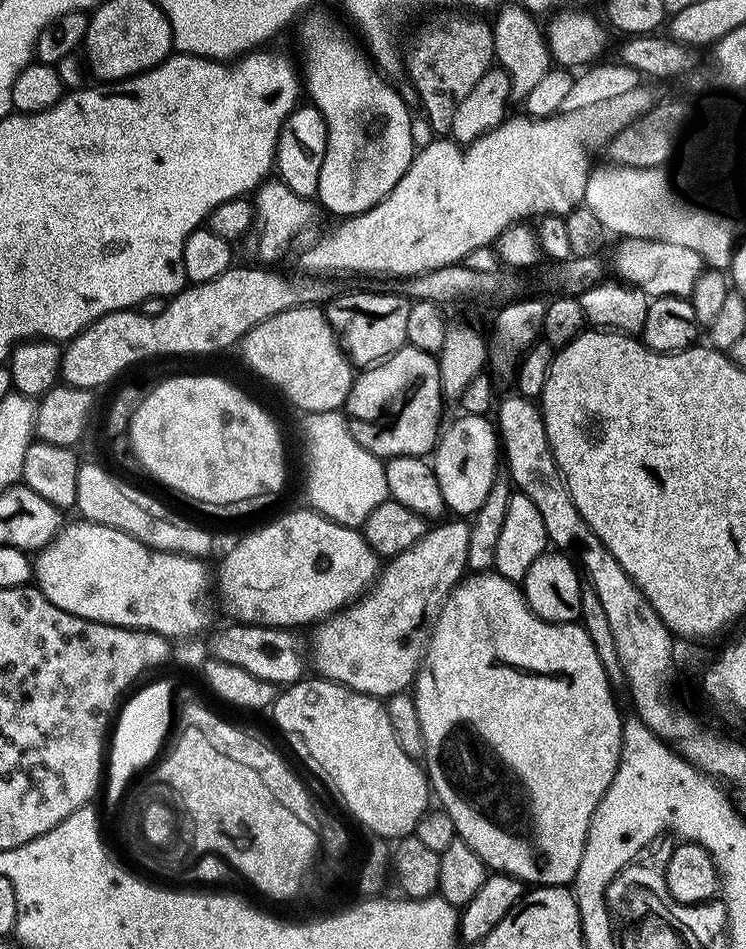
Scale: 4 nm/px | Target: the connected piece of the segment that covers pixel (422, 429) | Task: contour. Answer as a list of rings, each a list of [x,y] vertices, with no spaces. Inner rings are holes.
[[[405,346],[361,372],[364,373],[353,379],[346,405],[347,415],[357,420],[351,425],[352,437],[366,451],[381,458],[427,457],[438,443],[442,431],[440,411],[446,405],[439,359],[421,348]]]

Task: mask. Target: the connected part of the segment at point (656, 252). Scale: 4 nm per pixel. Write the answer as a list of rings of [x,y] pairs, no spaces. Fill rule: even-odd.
[[[629,238],[619,241],[616,252],[616,272],[621,281],[642,290],[644,295],[691,297],[701,272],[705,271],[706,261],[694,250],[678,246],[678,242],[653,240],[651,238]]]

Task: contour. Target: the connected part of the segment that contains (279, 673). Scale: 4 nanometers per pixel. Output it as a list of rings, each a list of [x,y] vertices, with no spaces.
[[[239,622],[229,623],[229,628],[224,628],[212,640],[211,655],[222,662],[230,662],[230,666],[242,666],[242,670],[250,670],[254,678],[262,678],[266,682],[277,686],[295,684],[305,675],[306,652],[300,649],[300,640],[295,631],[287,628],[266,628],[263,624],[242,624]]]

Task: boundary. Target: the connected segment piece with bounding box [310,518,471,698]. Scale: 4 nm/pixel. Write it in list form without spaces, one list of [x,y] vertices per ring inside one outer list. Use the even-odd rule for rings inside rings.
[[[464,518],[448,519],[429,527],[424,536],[418,538],[414,546],[410,546],[410,550],[402,550],[402,554],[391,557],[381,567],[375,584],[359,600],[348,605],[344,611],[329,616],[327,620],[315,625],[312,652],[310,648],[310,664],[320,671],[317,673],[323,679],[344,684],[355,692],[361,692],[363,696],[377,698],[387,698],[396,692],[413,687],[416,674],[424,662],[424,653],[428,650],[432,628],[440,617],[442,606],[456,585],[464,579],[468,567],[467,551],[471,534],[469,521]]]

